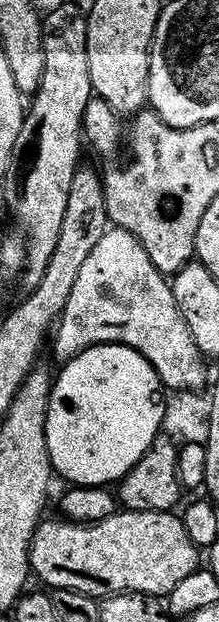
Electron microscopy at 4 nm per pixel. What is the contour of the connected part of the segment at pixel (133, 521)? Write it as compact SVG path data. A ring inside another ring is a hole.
M122 509L107 520L92 524L71 522L60 517L48 518L38 522L37 531L33 533L29 545L29 569L53 590L74 590L90 596L101 596L106 592L168 596L179 580L191 576L199 568L199 547L188 536L182 519L167 510L135 512Z

